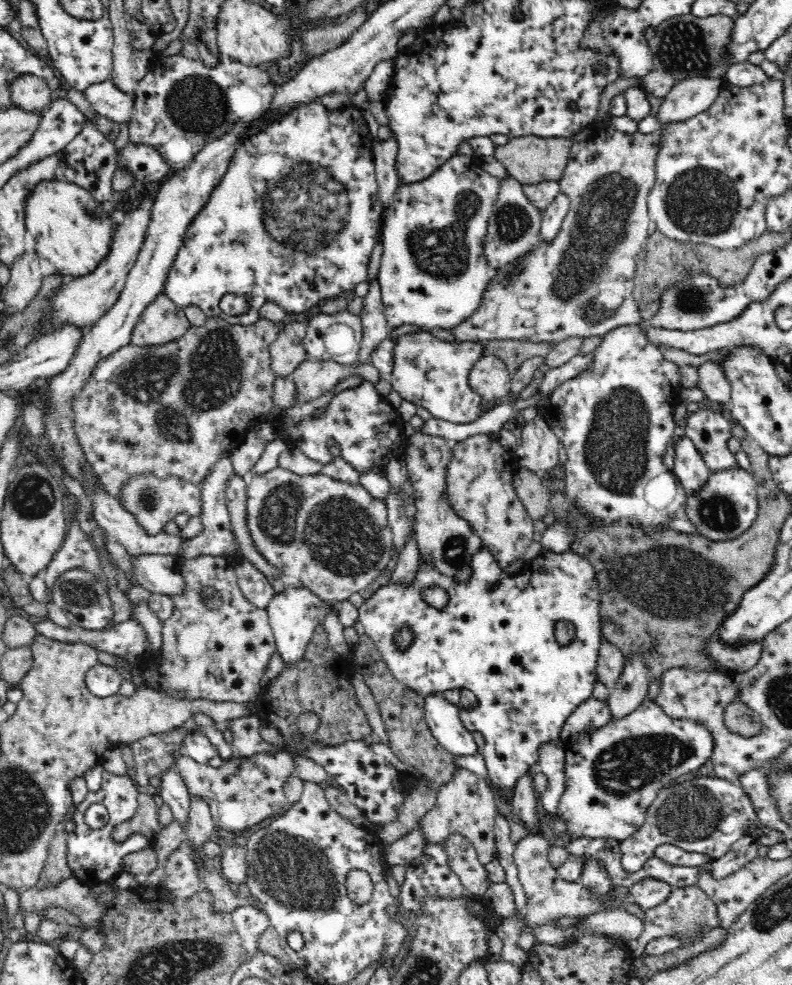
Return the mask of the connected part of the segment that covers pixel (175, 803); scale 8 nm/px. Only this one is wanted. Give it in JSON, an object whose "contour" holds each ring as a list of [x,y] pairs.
{"contour":[[[169,771],[163,774],[164,776],[161,778],[162,788],[160,789],[160,793],[164,804],[170,807],[174,821],[178,821],[180,828],[185,830],[192,797],[178,771]]]}

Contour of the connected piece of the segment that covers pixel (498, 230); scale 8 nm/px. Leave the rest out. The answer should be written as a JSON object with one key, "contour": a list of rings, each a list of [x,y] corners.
{"contour":[[[510,175],[501,181],[498,198],[488,218],[484,251],[486,263],[493,270],[504,270],[542,241],[542,213],[526,198],[522,186],[522,183]]]}

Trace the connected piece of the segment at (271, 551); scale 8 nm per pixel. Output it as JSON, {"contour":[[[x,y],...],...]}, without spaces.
{"contour":[[[276,468],[253,476],[252,483],[247,486],[246,504],[248,530],[256,548],[270,564],[283,572],[282,577],[288,586],[298,583],[328,605],[322,620],[324,630],[327,630],[328,642],[338,654],[348,655],[350,646],[345,639],[345,626],[337,615],[337,606],[342,601],[348,601],[352,594],[364,590],[378,578],[394,556],[393,532],[388,522],[387,501],[377,498],[360,483],[344,482],[321,472],[302,476]]]}

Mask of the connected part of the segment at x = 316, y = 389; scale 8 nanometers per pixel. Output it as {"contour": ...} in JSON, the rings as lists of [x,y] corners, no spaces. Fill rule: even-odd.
{"contour":[[[306,358],[291,376],[296,389],[291,405],[312,402],[350,376],[362,377],[373,384],[381,377],[370,361],[340,365],[334,361],[310,361]]]}

